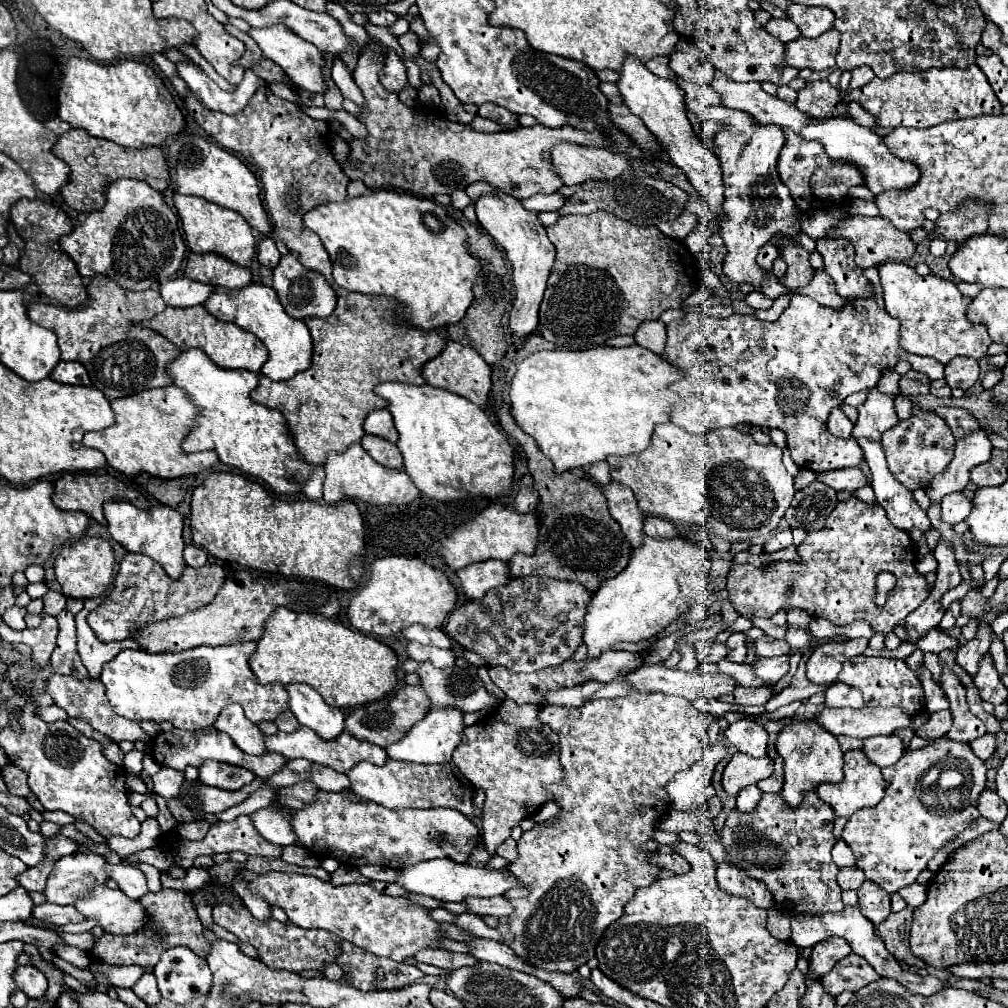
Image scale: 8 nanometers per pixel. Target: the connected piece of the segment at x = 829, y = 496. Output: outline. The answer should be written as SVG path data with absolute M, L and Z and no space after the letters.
M813 481L805 489L799 489L793 495L791 507L785 513L785 519L791 527L801 527L805 531L817 531L825 527L825 519L837 505L837 493L825 483Z

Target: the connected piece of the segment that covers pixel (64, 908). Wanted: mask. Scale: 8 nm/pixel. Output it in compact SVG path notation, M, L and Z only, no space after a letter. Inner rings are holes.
M43 903L41 907L35 907L33 917L41 919L45 923L53 923L53 925L83 921L83 915L77 913L77 909L73 905L53 905L53 903Z

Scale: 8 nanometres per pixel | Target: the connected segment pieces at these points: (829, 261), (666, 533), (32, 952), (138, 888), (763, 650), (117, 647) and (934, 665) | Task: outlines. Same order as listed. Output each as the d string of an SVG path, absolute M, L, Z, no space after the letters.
M821 239L817 251L823 255L825 273L835 281L841 297L867 297L869 281L863 277L863 269L855 265L853 245L847 239Z
M645 517L645 535L653 537L653 539L675 539L677 537L677 529L673 523L659 519L659 517Z
M27 943L27 945L23 947L23 951L31 957L33 965L35 965L39 971L43 971L43 973L45 973L45 977L49 979L49 989L47 989L47 993L45 993L45 997L43 997L41 1001L43 1001L43 1003L49 1003L49 1005L55 1005L55 1001L57 1001L57 997L59 997L59 993L61 993L63 973L61 973L59 969L55 969L51 963L43 961L35 945L29 945L29 943Z
M119 863L119 865L107 865L105 869L107 869L109 879L113 879L127 897L139 899L149 891L145 875L137 867L129 863Z
M763 635L761 639L753 641L753 649L757 657L775 657L775 655L785 655L789 653L789 645L781 639L773 639L769 635Z
M99 596L93 599L86 599L84 609L75 615L75 625L77 625L77 649L81 655L83 665L89 671L89 677L99 677L101 669L105 663L109 663L117 653L123 649L139 649L139 645L133 639L123 639L123 641L113 641L113 643L101 643L95 639L95 633L87 625L87 615L94 608L97 608L105 597Z
M923 653L923 663L933 673L933 679L939 683L939 657L937 657L937 653Z

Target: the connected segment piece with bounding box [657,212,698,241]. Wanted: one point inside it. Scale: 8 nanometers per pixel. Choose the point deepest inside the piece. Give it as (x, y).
(681, 227)

